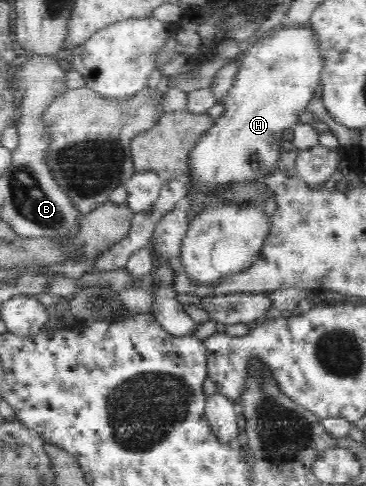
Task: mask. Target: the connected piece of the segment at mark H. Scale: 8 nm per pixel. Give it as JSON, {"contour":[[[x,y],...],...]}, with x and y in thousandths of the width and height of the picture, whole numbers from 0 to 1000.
{"contour":[[[831,47],[727,74],[672,103],[639,175],[612,200],[612,237],[590,245],[574,270],[519,311],[519,387],[508,393],[519,420],[514,447],[544,422],[563,422],[568,399],[639,374],[716,374],[757,344],[776,267],[811,255],[847,204],[866,198],[874,185],[883,130],[872,111],[874,84],[861,84],[869,84],[863,66],[844,47]]]}

